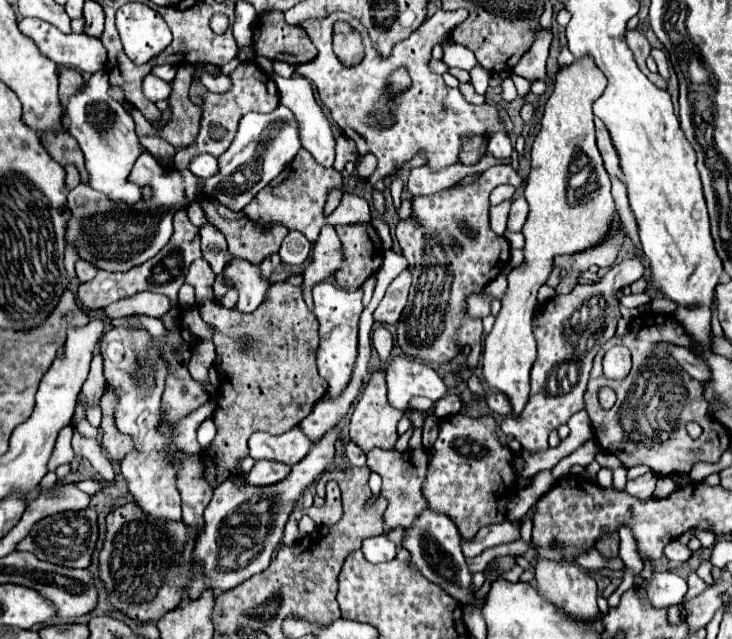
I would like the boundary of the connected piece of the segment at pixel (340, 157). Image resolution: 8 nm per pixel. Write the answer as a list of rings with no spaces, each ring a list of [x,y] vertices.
[[[341,135],[337,139],[337,155],[335,155],[335,163],[333,163],[333,169],[337,169],[339,173],[345,169],[347,163],[355,163],[357,161],[357,149],[353,145],[353,141],[345,135]]]

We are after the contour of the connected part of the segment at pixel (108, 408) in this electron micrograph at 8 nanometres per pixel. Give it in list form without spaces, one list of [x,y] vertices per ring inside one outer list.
[[[105,393],[105,397],[101,399],[101,409],[103,409],[103,421],[101,421],[101,445],[107,451],[109,459],[113,461],[121,461],[131,449],[133,449],[133,441],[119,433],[113,425],[113,407],[117,405],[117,399],[113,397],[113,393]]]

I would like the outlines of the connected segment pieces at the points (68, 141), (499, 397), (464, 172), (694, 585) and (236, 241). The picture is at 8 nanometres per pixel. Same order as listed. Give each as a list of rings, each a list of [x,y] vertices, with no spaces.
[[[63,129],[59,133],[45,133],[43,137],[43,145],[49,151],[49,155],[61,163],[61,165],[75,165],[81,173],[81,181],[89,183],[89,175],[85,169],[85,159],[83,153],[77,145],[77,141],[73,141],[73,137]]]
[[[489,393],[489,397],[487,397],[487,405],[489,405],[489,409],[493,411],[493,413],[497,413],[497,415],[509,415],[509,413],[513,413],[513,407],[511,407],[511,403],[509,403],[509,399],[505,397],[505,393]]]
[[[485,153],[479,159],[479,163],[475,163],[475,165],[457,163],[457,165],[449,165],[449,169],[439,169],[439,171],[433,171],[429,167],[419,167],[419,169],[411,171],[407,189],[409,191],[443,191],[443,189],[457,185],[459,181],[463,181],[469,175],[485,173],[489,167],[501,165],[501,163],[507,165],[507,163],[511,163],[511,159],[497,159],[491,153]]]
[[[691,573],[691,575],[689,575],[689,579],[687,579],[687,583],[689,583],[689,591],[687,591],[687,595],[685,595],[685,601],[693,599],[695,595],[699,595],[701,591],[705,591],[705,589],[707,589],[707,585],[697,577],[697,573]]]
[[[201,201],[201,207],[203,207],[203,211],[205,211],[205,215],[207,215],[207,219],[211,221],[211,225],[215,225],[223,235],[225,235],[225,239],[227,239],[227,243],[229,243],[229,253],[231,253],[231,257],[243,257],[243,259],[247,259],[247,261],[251,261],[251,263],[261,263],[265,257],[269,257],[269,255],[273,255],[273,253],[277,253],[279,251],[279,247],[281,247],[281,243],[283,243],[283,239],[285,239],[285,235],[289,233],[283,225],[273,225],[273,227],[269,227],[269,229],[261,229],[261,225],[253,225],[253,221],[249,221],[247,217],[245,217],[245,213],[233,213],[231,209],[227,209],[225,205],[219,205],[217,201]]]

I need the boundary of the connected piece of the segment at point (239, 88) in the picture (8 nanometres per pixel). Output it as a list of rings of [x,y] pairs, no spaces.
[[[255,61],[241,62],[235,71],[229,75],[231,77],[231,89],[225,93],[209,93],[205,91],[201,95],[203,103],[201,103],[201,129],[197,139],[185,147],[179,149],[174,155],[174,167],[176,169],[188,169],[191,157],[201,155],[201,153],[211,153],[213,157],[219,157],[221,153],[225,153],[225,149],[229,149],[235,133],[237,133],[237,125],[241,121],[241,117],[249,111],[273,111],[279,105],[279,93],[277,93],[277,85],[275,81],[263,73],[255,64]]]

